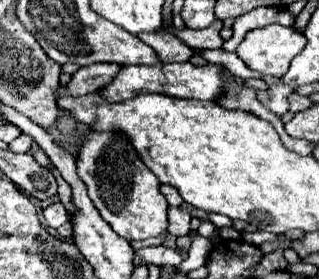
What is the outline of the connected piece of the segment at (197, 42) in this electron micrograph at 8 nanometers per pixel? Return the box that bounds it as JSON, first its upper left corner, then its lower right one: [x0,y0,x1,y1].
[171,20,223,50]

